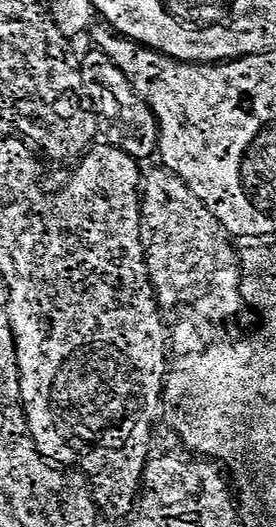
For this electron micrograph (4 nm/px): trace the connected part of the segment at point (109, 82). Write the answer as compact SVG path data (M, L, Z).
M92 51L85 58L80 58L81 87L88 104L103 122L103 133L108 144L122 149L131 155L138 163L145 163L148 157L156 158L161 144L161 132L157 129L157 117L151 111L149 104L135 92L127 75L111 63L106 53Z

